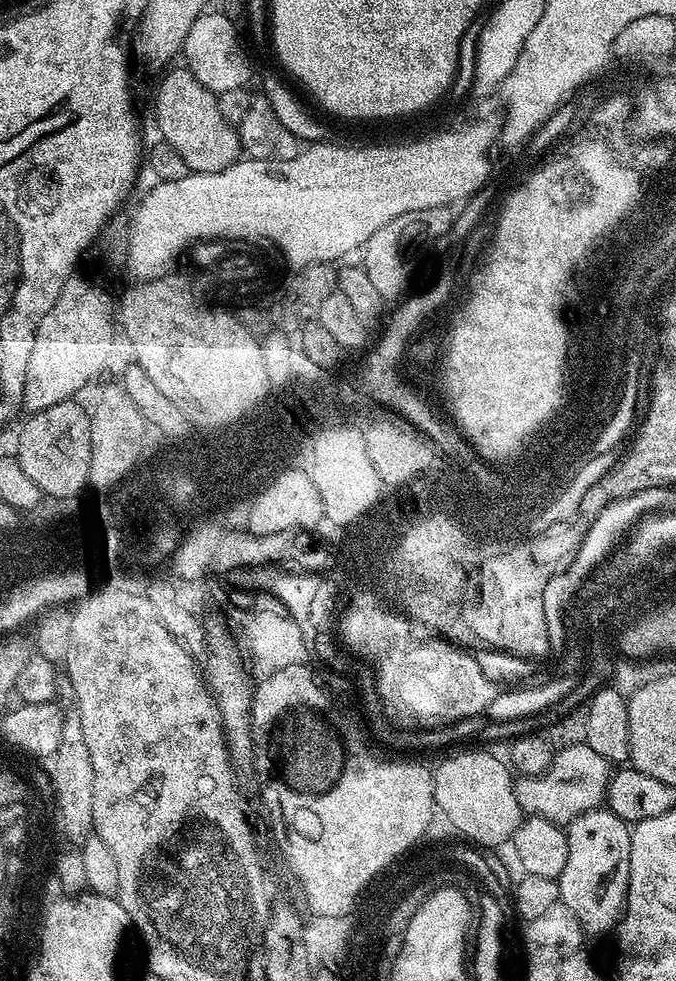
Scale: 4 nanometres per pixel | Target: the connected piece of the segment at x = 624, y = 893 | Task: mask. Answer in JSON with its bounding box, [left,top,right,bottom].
[560,807,630,937]

